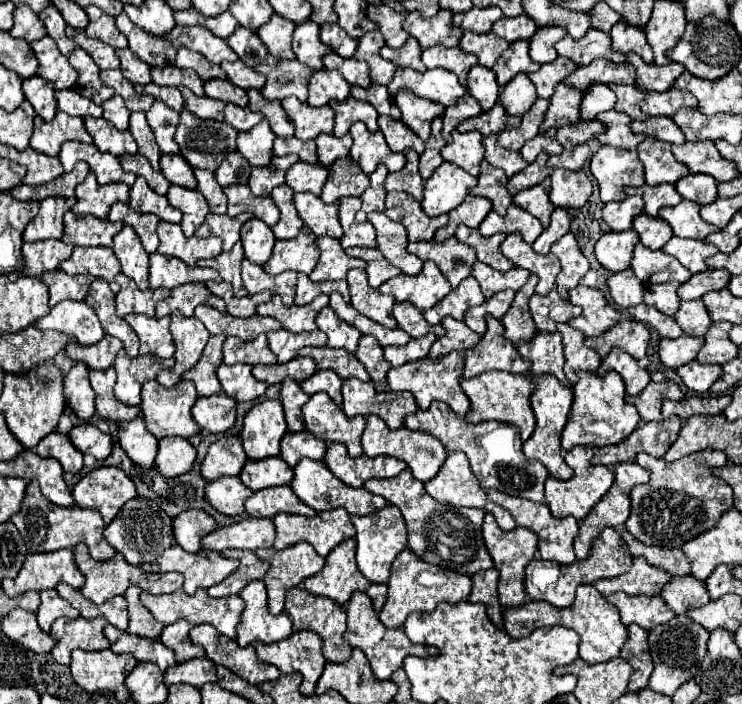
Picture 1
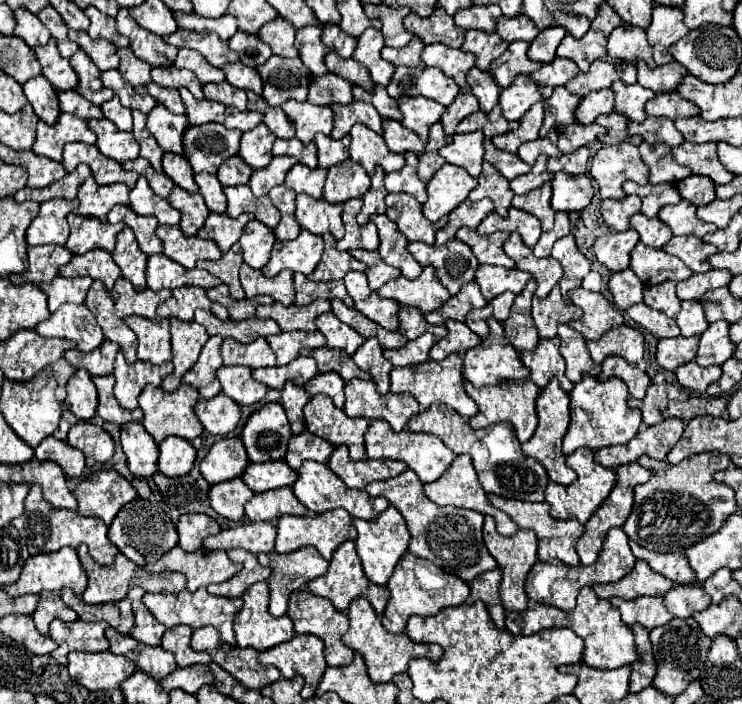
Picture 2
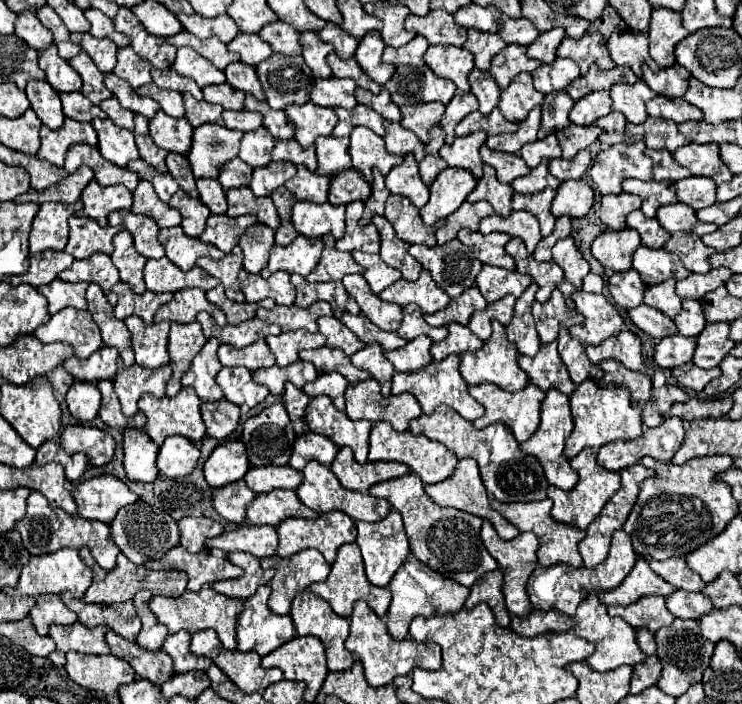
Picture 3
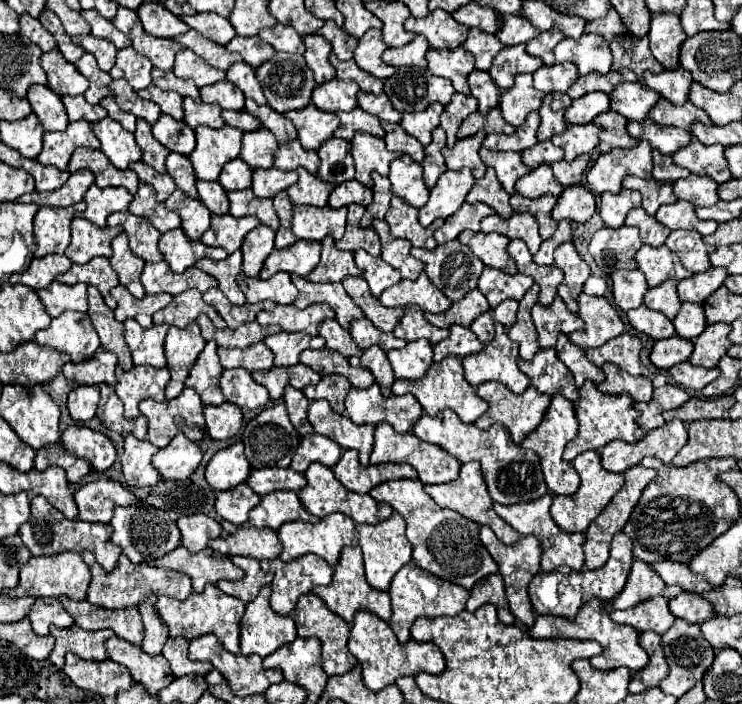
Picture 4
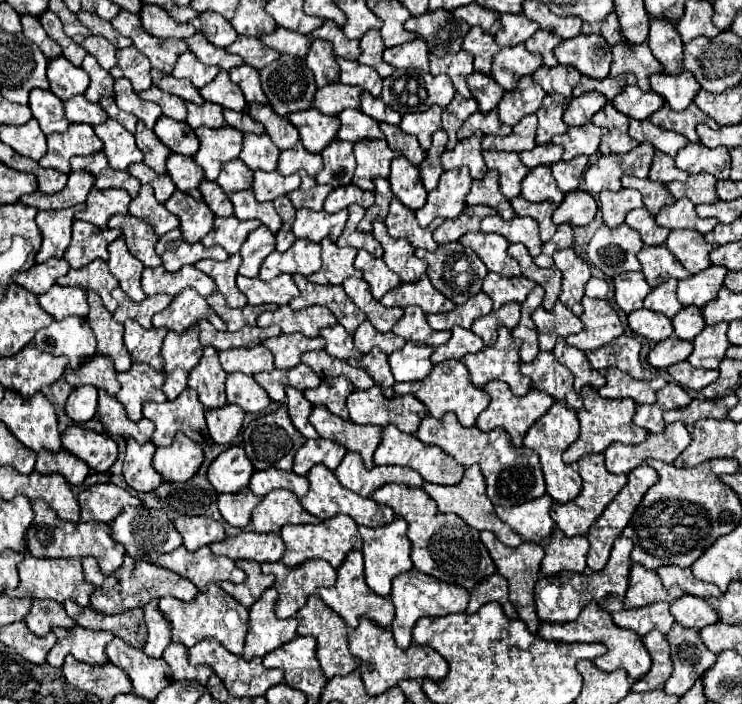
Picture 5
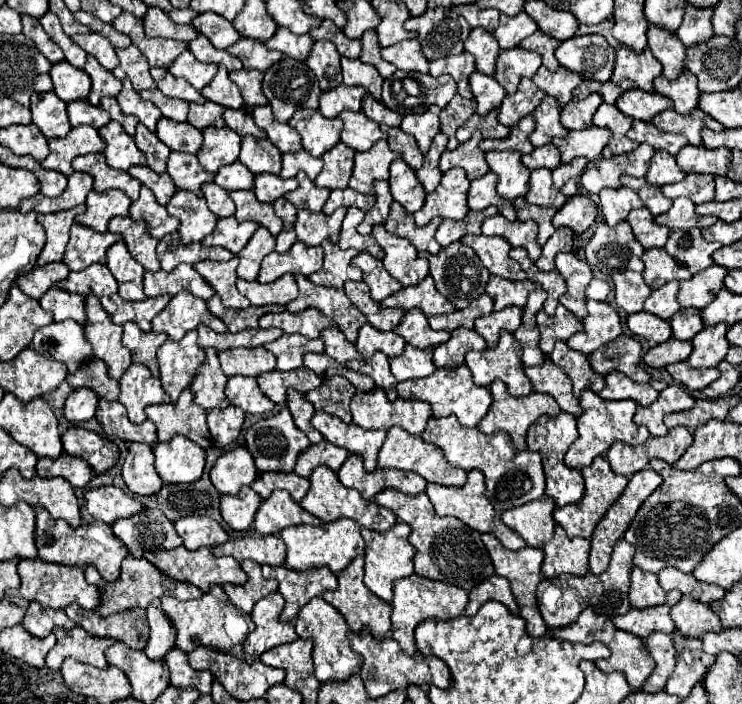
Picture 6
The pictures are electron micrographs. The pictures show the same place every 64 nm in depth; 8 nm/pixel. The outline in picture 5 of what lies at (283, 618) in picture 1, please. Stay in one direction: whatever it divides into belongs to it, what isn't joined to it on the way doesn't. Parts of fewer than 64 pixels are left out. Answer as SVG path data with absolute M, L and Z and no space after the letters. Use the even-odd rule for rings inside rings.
M268 588L248 610L248 634L244 640L242 656L252 660L254 656L266 656L268 652L280 648L282 644L294 640L296 620L278 620L274 614L276 588Z

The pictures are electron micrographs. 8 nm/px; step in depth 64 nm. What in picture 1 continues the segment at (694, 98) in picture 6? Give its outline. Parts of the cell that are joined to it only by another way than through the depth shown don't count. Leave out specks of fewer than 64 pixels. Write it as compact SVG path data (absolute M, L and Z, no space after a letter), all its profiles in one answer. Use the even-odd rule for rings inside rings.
M628 54L628 62L632 66L636 64L636 84L646 90L656 90L656 92L664 92L672 88L676 76L680 76L686 70L678 62L670 62L666 66L646 64L640 56L636 56L636 62L634 62L634 54Z

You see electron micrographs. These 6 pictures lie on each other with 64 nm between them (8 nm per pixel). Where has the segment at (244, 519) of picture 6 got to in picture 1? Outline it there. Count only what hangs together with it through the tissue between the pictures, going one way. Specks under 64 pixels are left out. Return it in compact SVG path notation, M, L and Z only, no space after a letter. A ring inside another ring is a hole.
M220 476L220 480L208 482L208 502L226 516L238 516L244 512L244 500L252 496L238 476Z

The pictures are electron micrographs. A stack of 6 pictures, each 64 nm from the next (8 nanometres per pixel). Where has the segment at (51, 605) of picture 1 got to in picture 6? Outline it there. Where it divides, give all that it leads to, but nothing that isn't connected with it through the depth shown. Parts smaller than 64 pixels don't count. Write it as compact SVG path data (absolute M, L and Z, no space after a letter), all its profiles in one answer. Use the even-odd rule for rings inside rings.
M30 602L28 610L26 610L26 616L22 620L24 628L38 636L38 638L44 638L52 632L54 626L60 626L64 630L72 630L76 624L66 616L64 610L54 610L54 608L44 608L42 604L36 604L36 602Z

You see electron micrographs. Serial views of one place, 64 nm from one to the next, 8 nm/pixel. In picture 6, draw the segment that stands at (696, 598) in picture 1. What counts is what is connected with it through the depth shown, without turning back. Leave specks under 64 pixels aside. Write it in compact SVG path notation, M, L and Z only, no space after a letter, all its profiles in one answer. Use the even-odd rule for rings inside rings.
M682 596L682 600L676 606L672 606L672 620L676 628L680 628L680 632L688 638L702 638L702 634L706 632L722 630L720 618L710 610L710 606L700 604L690 596Z

